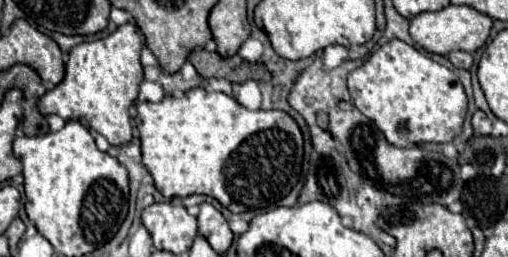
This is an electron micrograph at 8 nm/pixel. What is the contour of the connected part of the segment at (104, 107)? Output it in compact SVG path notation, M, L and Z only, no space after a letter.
M133 23L117 27L117 31L103 39L75 45L69 51L69 61L65 63L65 79L39 99L39 113L55 113L65 121L83 119L89 129L101 133L111 145L129 143L133 137L129 107L137 99L139 85L143 81L143 69L139 63L141 47L143 43L135 33Z

